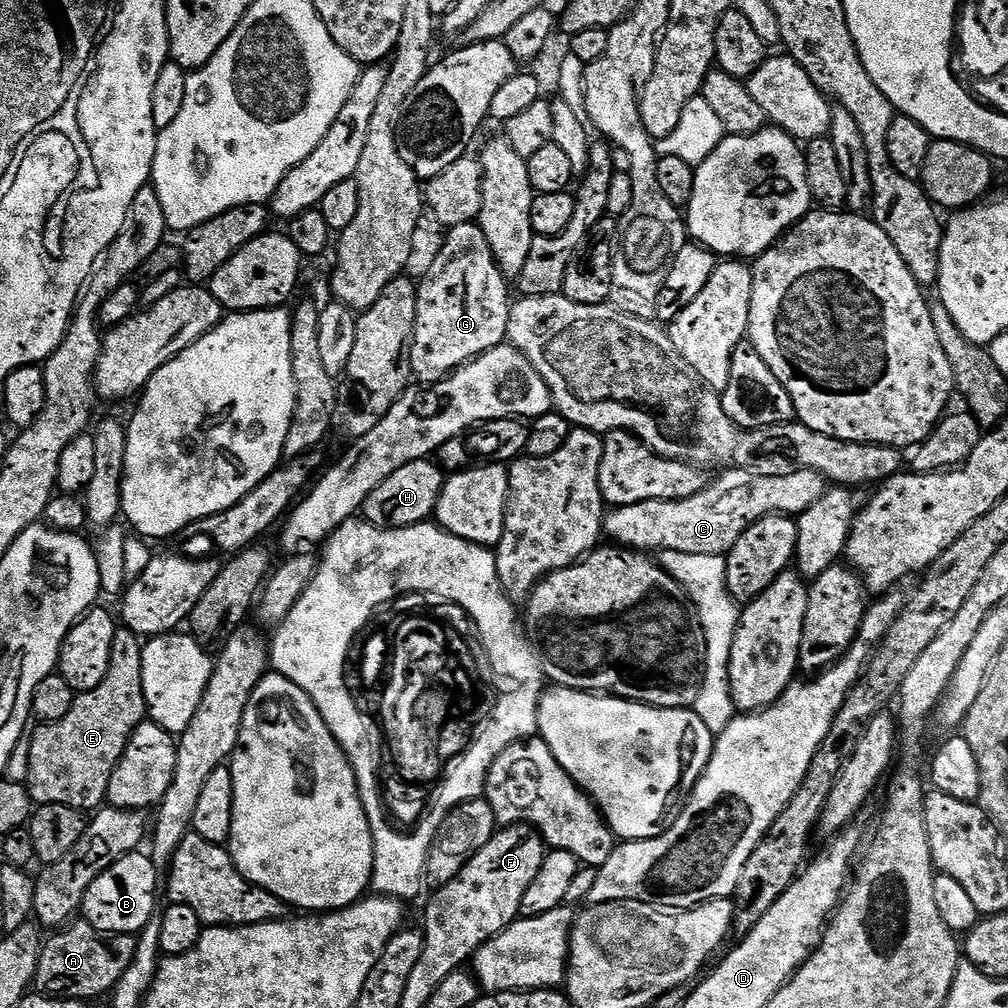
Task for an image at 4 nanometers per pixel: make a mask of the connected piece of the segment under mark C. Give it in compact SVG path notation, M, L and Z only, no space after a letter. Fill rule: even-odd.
M730 468L719 473L716 481L709 483L698 494L694 494L685 500L651 500L650 502L638 502L630 506L612 508L605 515L604 531L609 541L617 545L633 550L647 550L656 554L661 550L678 550L682 554L714 554L724 556L738 542L742 534L754 522L758 522L763 516L791 516L793 518L805 512L826 491L826 481L814 470L796 468L788 470L785 476L759 476L756 470L746 468Z

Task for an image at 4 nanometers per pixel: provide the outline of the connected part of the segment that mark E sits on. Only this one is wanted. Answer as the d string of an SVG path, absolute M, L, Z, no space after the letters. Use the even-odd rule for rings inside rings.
M117 627L114 634L114 646L110 650L110 670L98 686L89 692L81 692L76 697L74 706L70 706L70 714L53 724L40 724L32 732L30 742L30 774L26 787L32 795L33 805L57 804L70 806L85 814L99 809L108 799L110 774L118 766L134 730L145 723L148 711L144 697L142 678L143 648L141 637L134 635L126 627Z

